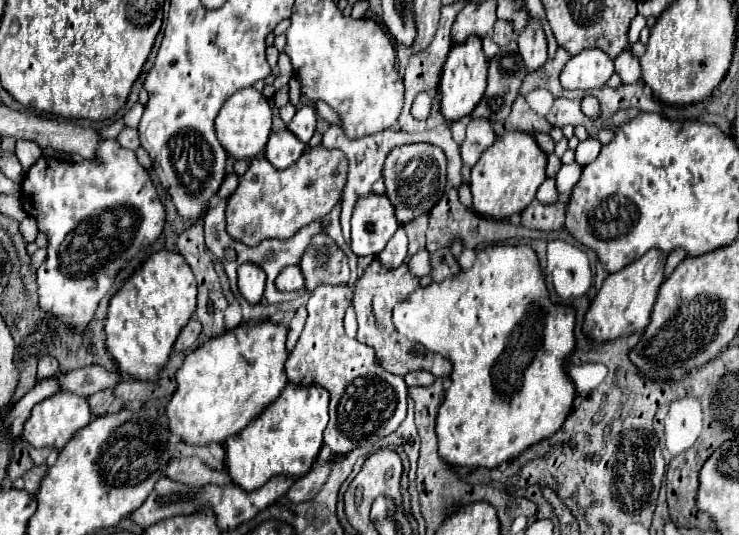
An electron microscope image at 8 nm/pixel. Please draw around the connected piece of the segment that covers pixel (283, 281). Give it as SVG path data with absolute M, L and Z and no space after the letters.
M288 266L286 270L282 270L276 278L276 288L282 292L290 292L290 290L304 290L304 274L300 270L300 266Z

